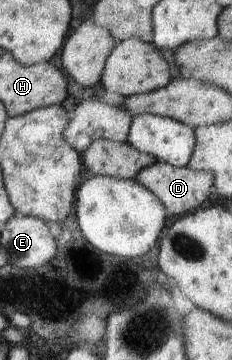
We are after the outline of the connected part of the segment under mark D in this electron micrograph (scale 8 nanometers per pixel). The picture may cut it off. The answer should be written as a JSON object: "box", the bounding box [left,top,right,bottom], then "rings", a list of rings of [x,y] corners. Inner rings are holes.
{"box":[135,161,214,216],"rings":[[[155,161],[154,164],[142,169],[135,179],[162,202],[168,216],[182,216],[199,209],[214,192],[214,175],[211,172],[190,170],[187,166],[170,166],[162,161]]]}

